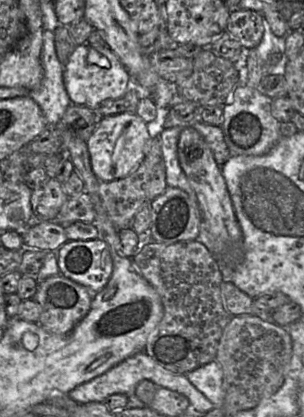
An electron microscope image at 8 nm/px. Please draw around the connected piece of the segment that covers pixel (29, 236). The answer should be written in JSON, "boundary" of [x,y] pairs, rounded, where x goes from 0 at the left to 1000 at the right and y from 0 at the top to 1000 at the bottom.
{"boundary":[[[132,532],[92,544],[72,561],[82,597],[188,602],[224,571],[207,542],[178,532]]]}

